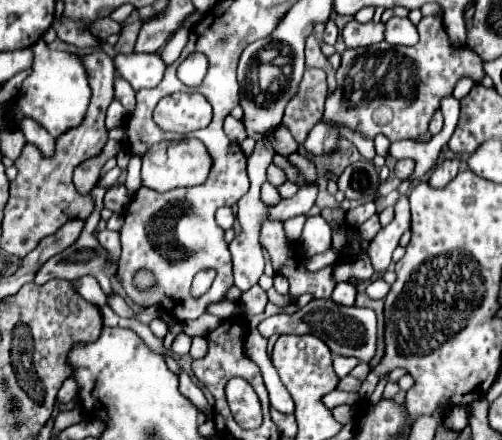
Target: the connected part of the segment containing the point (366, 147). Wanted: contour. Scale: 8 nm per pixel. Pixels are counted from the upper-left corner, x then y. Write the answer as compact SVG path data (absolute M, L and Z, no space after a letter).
M348 132L348 140L354 142L354 146L360 150L360 154L366 158L366 160L372 160L376 156L374 152L374 142L372 140L364 140L362 136L356 136L354 132Z

